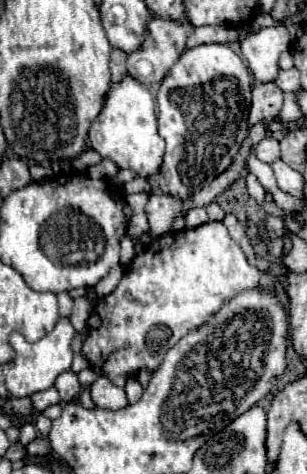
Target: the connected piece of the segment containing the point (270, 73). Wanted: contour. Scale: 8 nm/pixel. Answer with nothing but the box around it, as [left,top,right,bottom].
[239,23,291,83]

